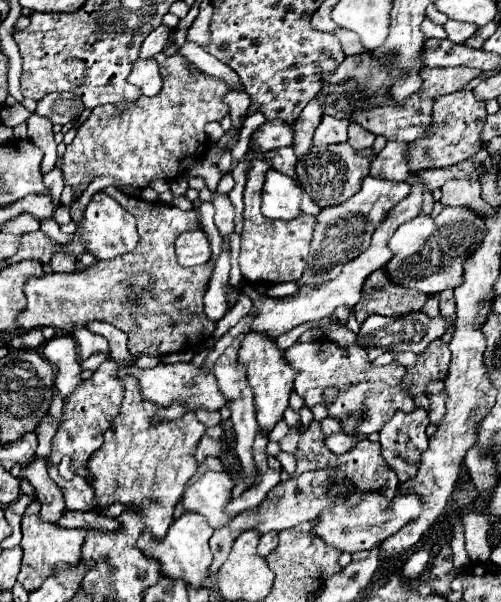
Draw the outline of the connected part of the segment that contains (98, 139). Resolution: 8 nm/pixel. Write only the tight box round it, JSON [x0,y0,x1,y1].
[61,54,229,194]

